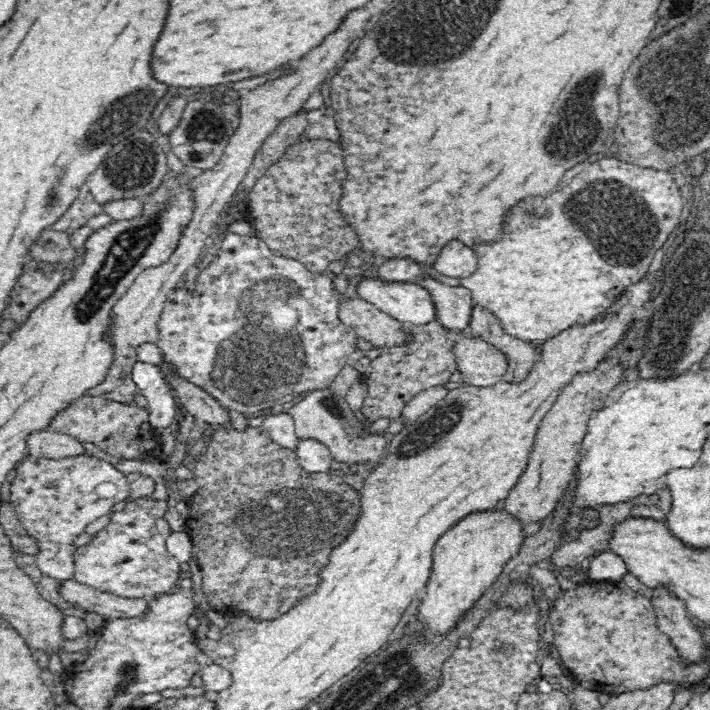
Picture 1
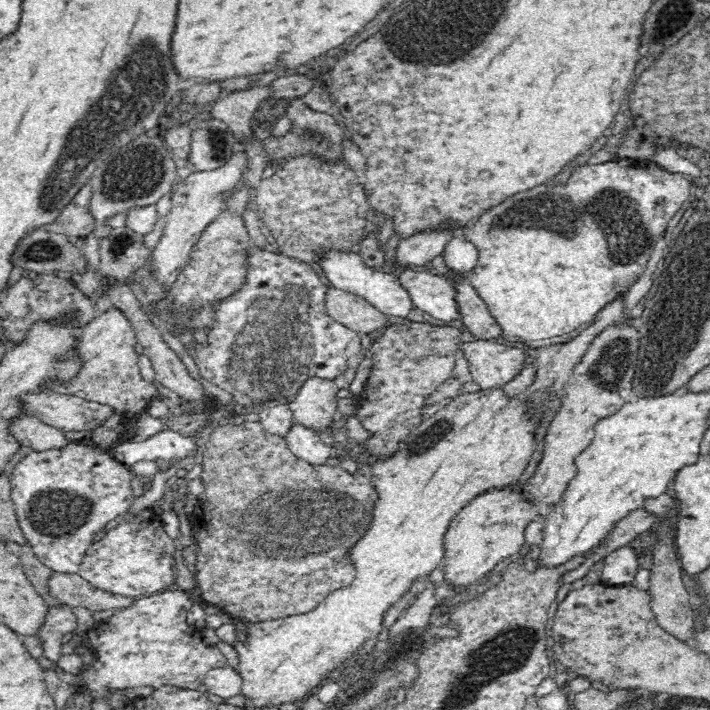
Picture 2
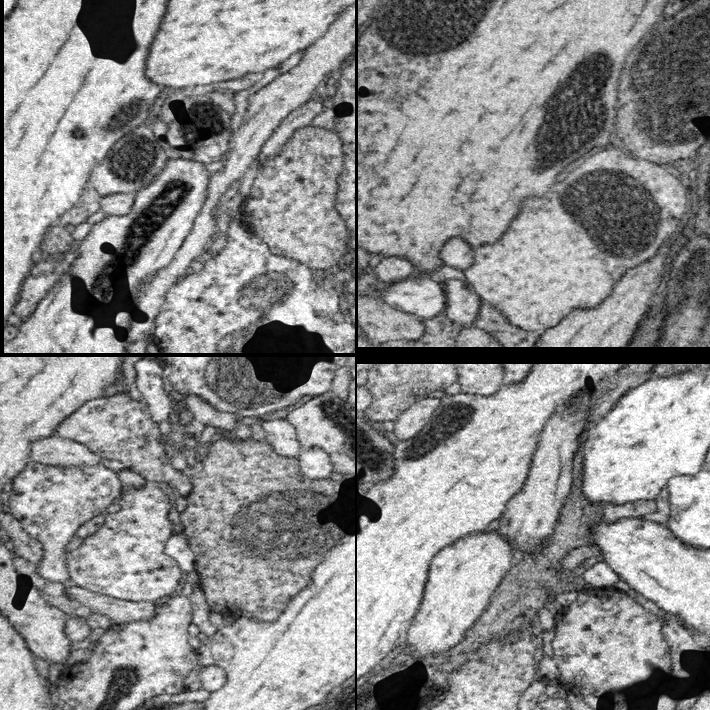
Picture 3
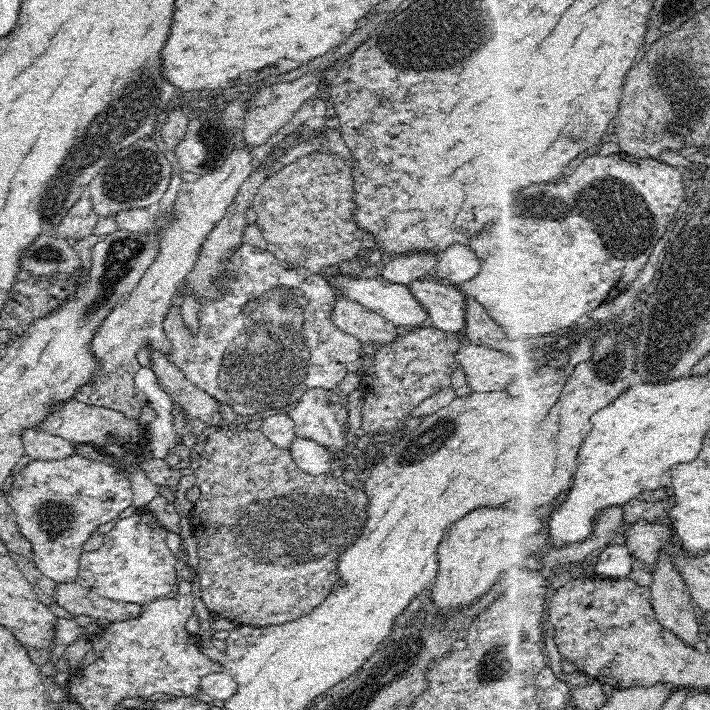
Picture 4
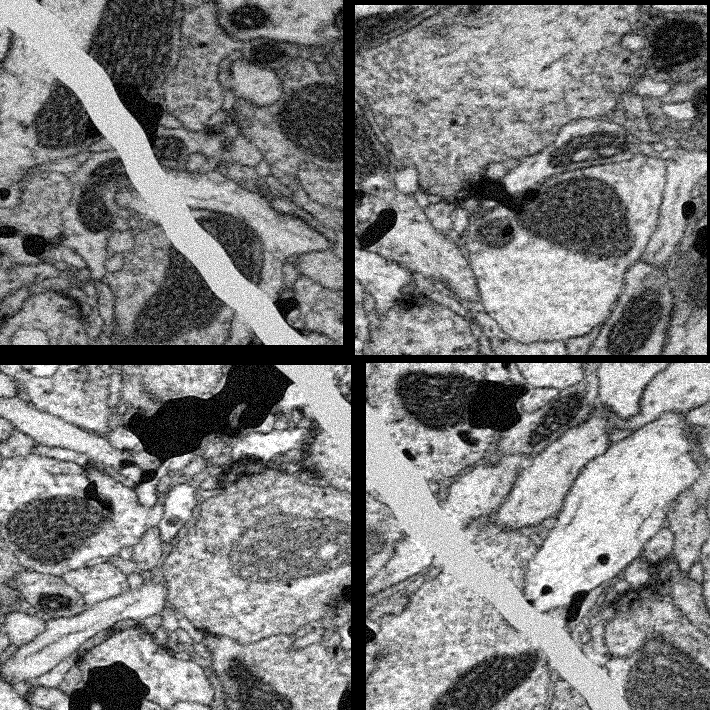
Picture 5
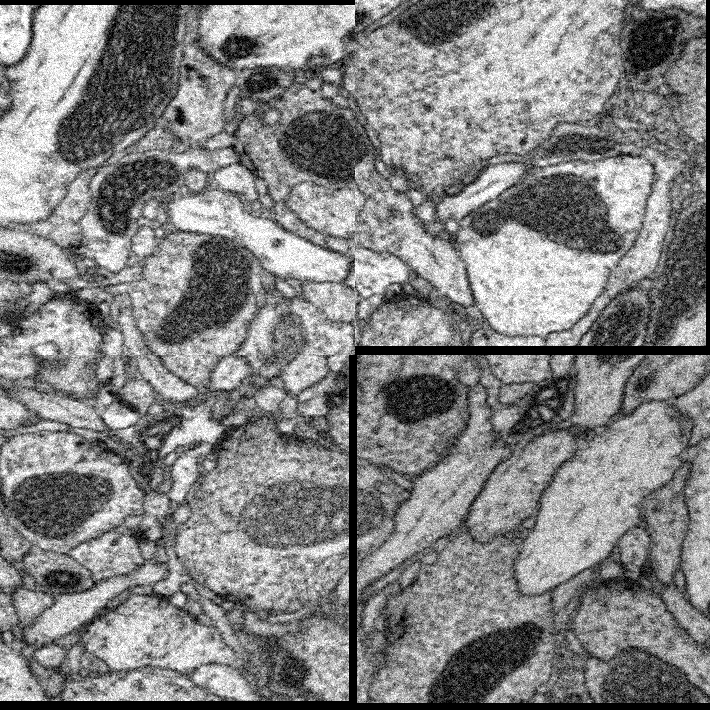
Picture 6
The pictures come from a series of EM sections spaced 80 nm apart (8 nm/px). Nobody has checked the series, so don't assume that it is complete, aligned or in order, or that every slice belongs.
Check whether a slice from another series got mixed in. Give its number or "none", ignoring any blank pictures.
none

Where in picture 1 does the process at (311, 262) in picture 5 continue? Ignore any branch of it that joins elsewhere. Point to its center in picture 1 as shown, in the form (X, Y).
(381, 330)

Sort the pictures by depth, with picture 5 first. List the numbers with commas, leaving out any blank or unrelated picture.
5, 6, 2, 4, 1, 3

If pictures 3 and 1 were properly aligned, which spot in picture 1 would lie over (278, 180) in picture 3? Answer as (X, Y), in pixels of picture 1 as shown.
(274, 182)

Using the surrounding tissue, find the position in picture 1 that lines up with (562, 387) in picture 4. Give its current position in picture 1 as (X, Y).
(562, 393)

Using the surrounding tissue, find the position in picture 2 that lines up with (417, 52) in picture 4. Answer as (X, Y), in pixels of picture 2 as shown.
(417, 46)

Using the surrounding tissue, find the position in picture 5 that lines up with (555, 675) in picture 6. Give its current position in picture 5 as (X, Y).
(555, 697)

